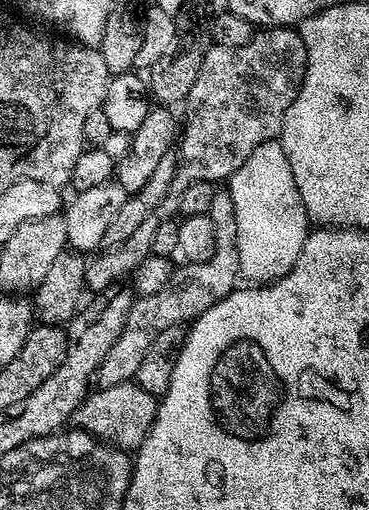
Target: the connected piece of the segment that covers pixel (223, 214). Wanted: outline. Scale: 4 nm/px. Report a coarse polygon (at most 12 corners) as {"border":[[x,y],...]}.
{"border":[[214,193],[215,252],[138,297],[95,375],[133,382],[163,332],[238,289],[235,206]]}

